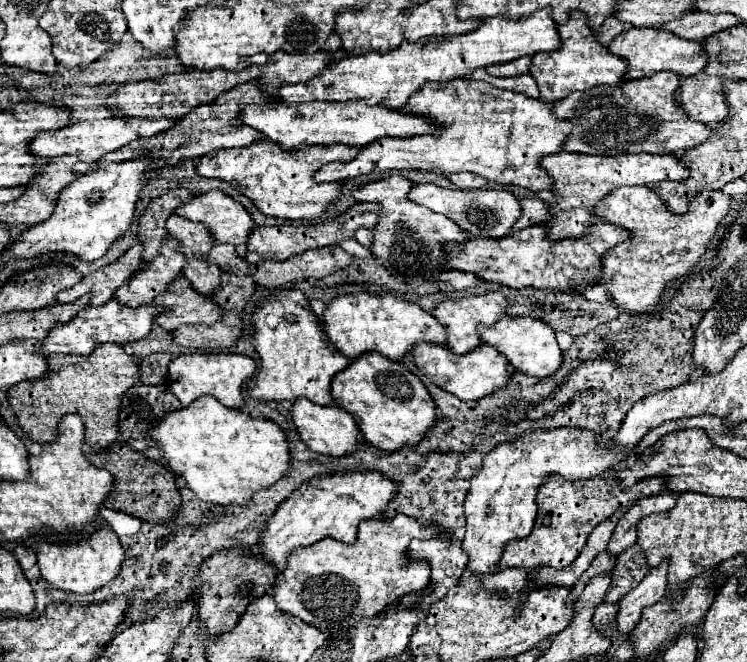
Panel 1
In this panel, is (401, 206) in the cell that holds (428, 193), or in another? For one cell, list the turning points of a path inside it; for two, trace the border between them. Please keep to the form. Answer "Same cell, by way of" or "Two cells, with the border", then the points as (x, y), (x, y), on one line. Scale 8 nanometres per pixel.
Two cells, with the border (415, 185), (407, 195), (412, 202), (447, 216), (454, 224), (460, 226), (462, 230), (466, 230), (469, 237)

